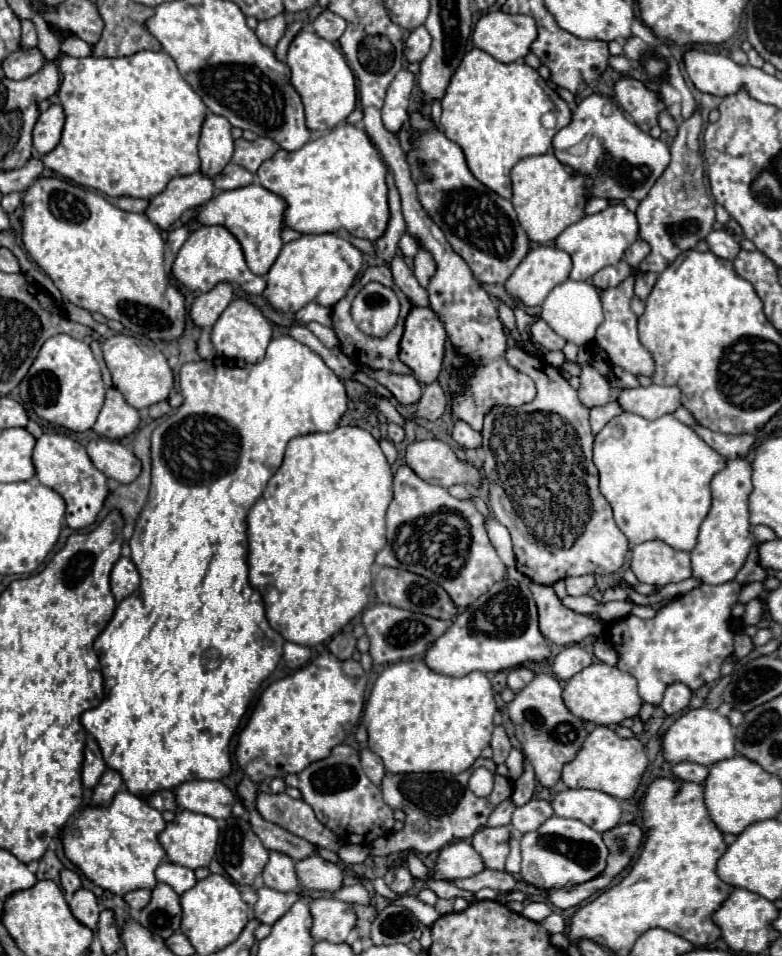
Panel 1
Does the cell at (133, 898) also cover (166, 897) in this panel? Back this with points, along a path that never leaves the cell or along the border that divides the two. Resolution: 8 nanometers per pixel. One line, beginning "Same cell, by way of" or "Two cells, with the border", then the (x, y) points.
Two cells, with the border (134, 913), (140, 912), (142, 908), (145, 908), (145, 905), (149, 904), (149, 901), (152, 899), (152, 891)

